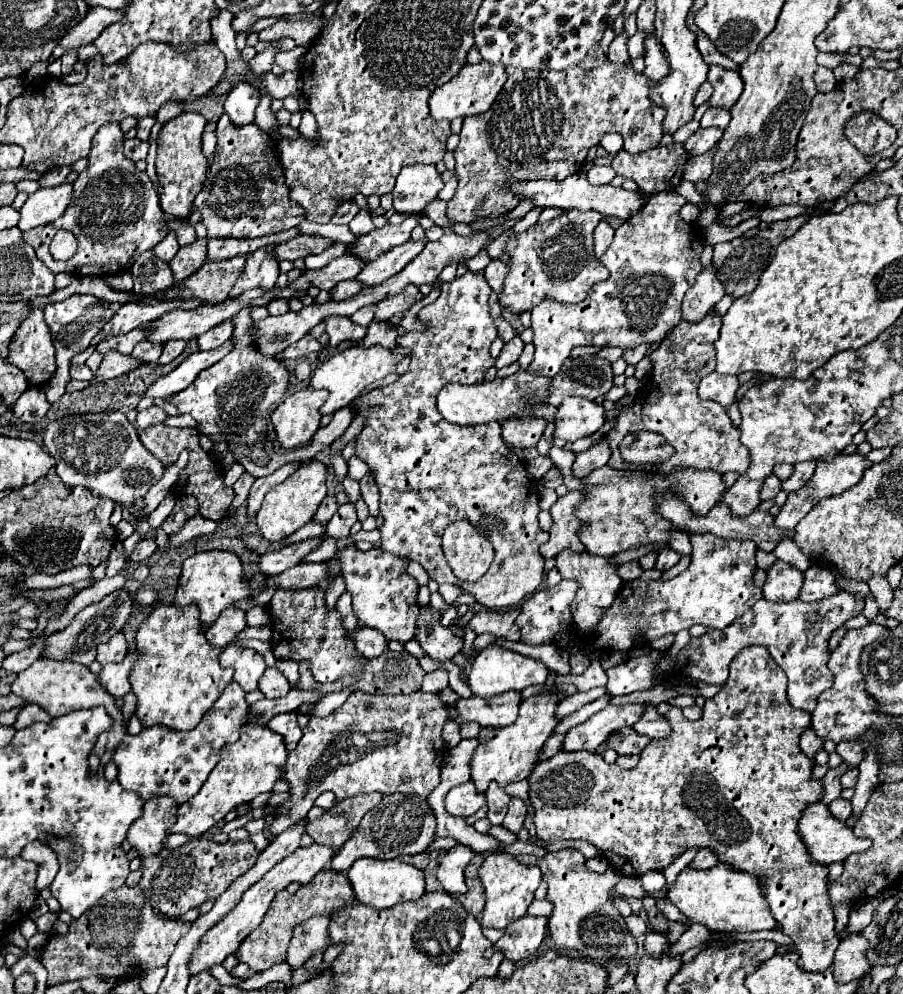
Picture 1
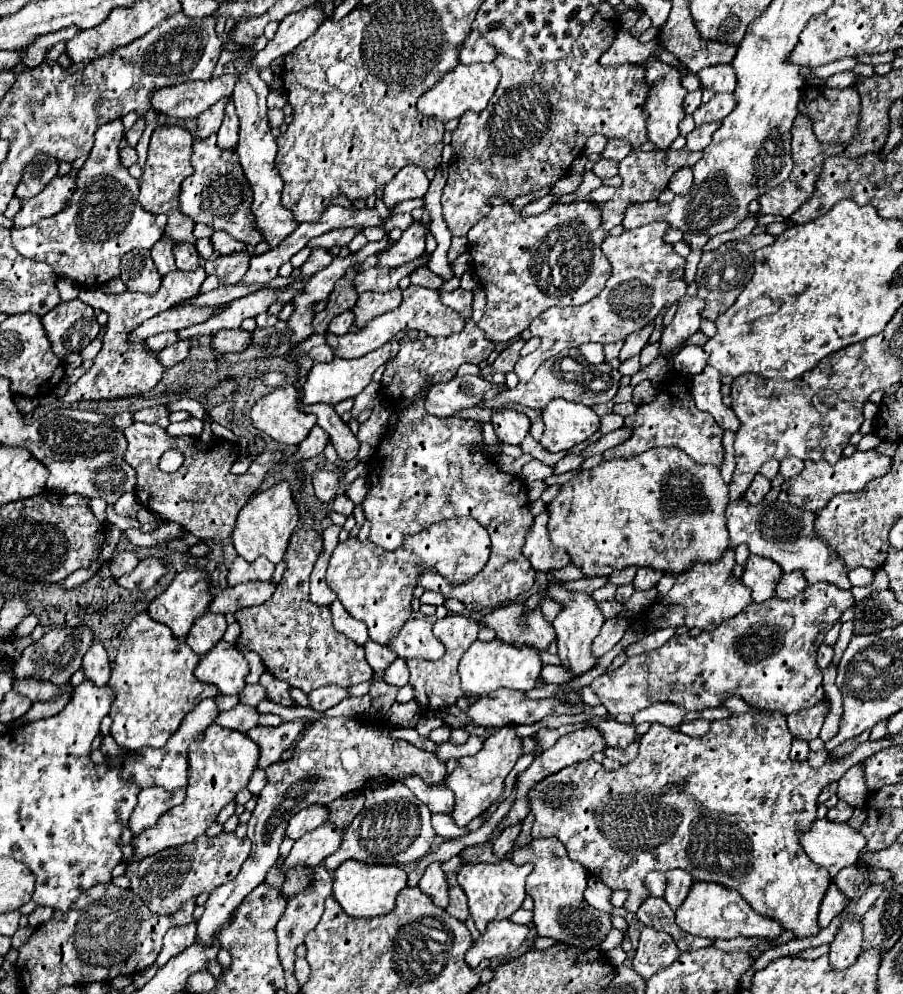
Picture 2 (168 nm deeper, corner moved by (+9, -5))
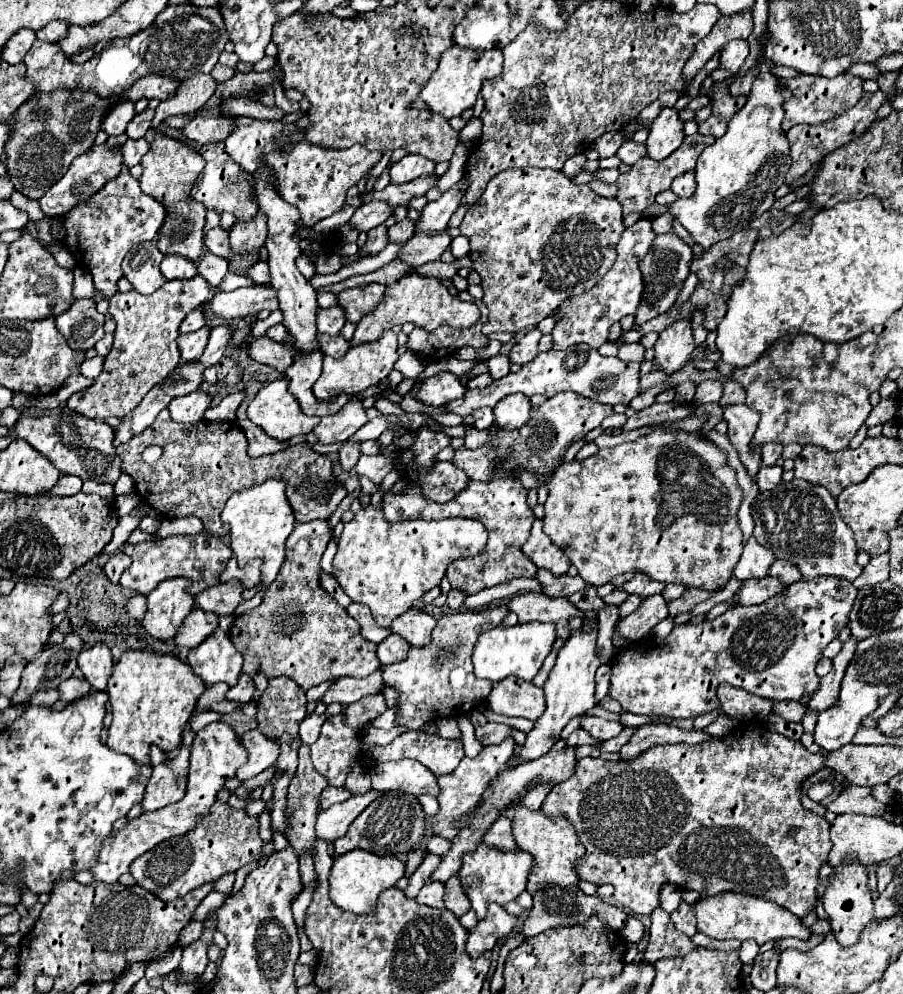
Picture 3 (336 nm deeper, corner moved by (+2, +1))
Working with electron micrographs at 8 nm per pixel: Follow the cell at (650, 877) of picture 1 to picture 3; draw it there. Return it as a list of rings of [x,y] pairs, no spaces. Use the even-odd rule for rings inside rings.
[[[666,883],[666,885],[662,887],[662,891],[660,891],[660,907],[662,907],[664,911],[672,913],[672,911],[680,905],[680,901],[682,901],[682,891],[680,891],[676,885]]]

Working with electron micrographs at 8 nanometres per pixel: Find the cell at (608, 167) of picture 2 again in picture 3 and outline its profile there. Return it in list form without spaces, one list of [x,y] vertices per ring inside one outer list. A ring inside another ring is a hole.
[[[632,139],[624,141],[622,147],[616,151],[616,157],[618,157],[622,163],[626,163],[626,165],[634,165],[634,163],[636,163],[640,157],[644,157],[644,155],[646,155],[646,147],[634,143]]]

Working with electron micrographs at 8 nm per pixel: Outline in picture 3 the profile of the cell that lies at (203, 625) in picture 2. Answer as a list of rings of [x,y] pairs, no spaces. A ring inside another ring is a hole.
[[[194,609],[192,615],[188,615],[184,625],[176,633],[176,637],[174,637],[176,645],[192,649],[192,647],[204,643],[204,639],[208,639],[208,635],[212,635],[212,631],[216,631],[218,621],[220,621],[220,617],[216,613]]]

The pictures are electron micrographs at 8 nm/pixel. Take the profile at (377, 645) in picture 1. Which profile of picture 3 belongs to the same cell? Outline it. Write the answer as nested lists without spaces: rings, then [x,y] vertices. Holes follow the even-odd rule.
[[[388,635],[382,643],[378,643],[378,649],[376,649],[376,655],[380,659],[382,665],[388,665],[388,663],[398,663],[402,661],[404,657],[408,657],[408,641],[402,639],[400,635]]]

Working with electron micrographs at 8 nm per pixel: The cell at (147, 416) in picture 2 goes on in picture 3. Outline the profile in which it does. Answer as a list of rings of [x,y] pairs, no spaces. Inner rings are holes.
[[[196,389],[190,395],[184,395],[184,397],[174,397],[168,403],[170,417],[174,421],[186,423],[186,425],[200,423],[202,421],[202,415],[204,415],[204,411],[208,407],[210,407],[210,397],[204,391],[200,391],[200,389]]]

